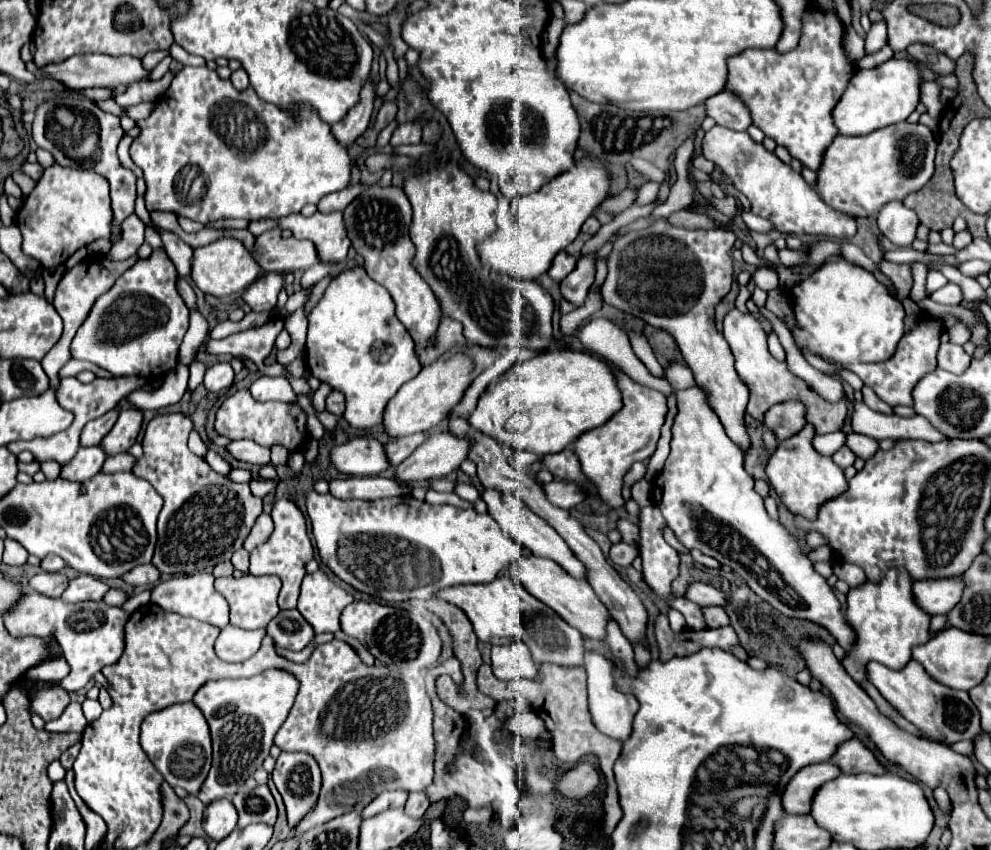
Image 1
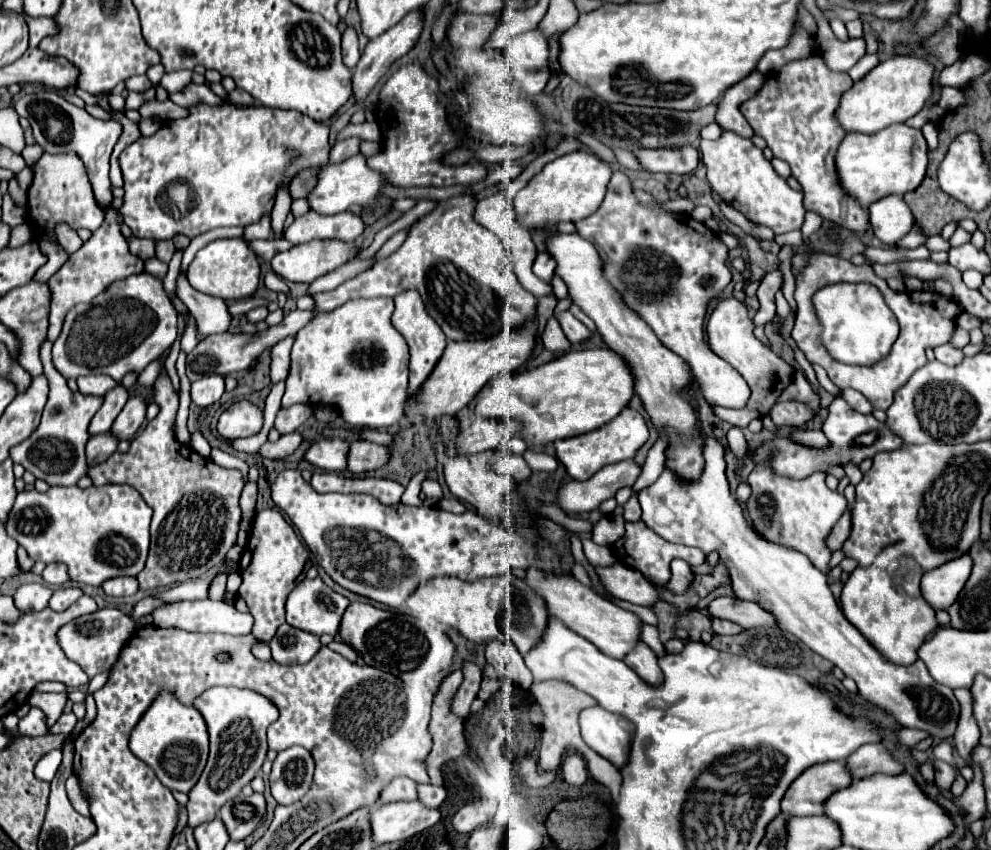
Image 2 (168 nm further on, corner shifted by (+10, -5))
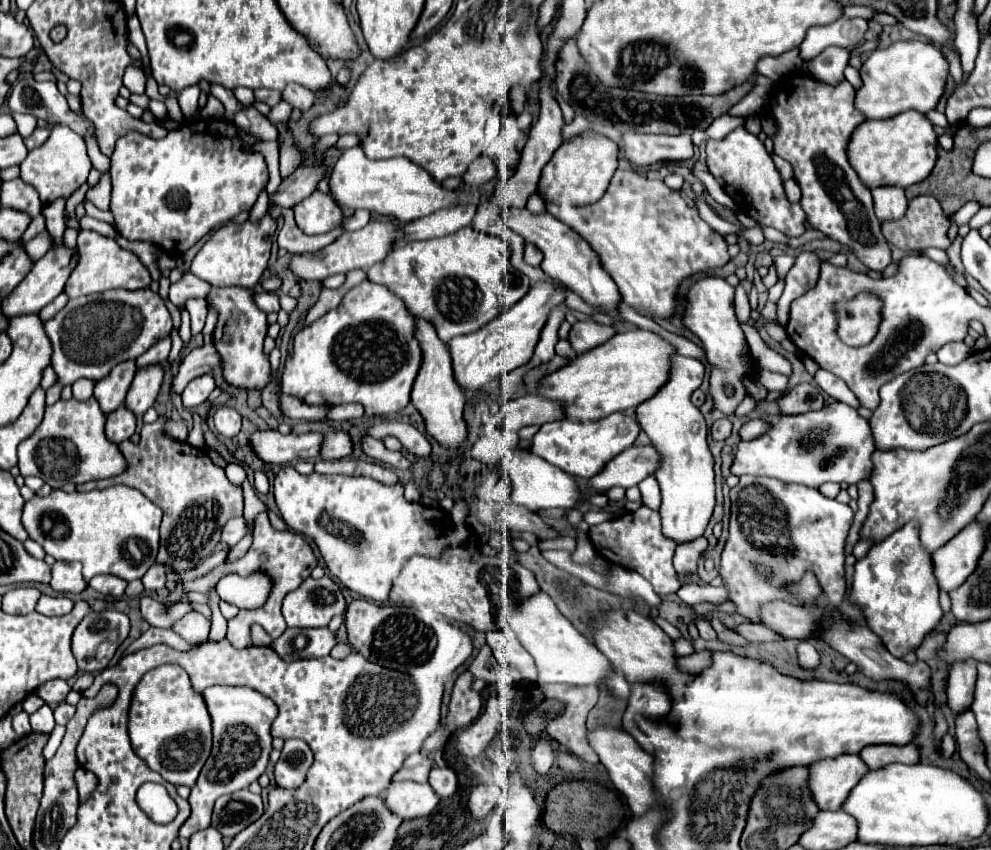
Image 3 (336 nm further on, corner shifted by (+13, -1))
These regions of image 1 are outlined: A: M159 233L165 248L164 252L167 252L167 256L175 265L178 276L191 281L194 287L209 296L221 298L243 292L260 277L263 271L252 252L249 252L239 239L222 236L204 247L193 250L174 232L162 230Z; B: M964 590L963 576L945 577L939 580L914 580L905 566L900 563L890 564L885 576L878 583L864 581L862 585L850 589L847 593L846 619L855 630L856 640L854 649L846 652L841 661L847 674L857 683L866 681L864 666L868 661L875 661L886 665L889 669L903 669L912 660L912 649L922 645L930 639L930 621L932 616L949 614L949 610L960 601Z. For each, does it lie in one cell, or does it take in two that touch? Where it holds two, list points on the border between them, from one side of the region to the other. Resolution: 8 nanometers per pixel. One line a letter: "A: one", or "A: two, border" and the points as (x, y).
A: two, border (194, 250), (191, 258), (190, 280)
B: two, border (914, 580), (911, 586), (911, 594), (918, 606), (931, 616)

